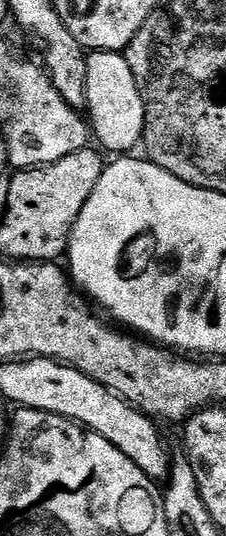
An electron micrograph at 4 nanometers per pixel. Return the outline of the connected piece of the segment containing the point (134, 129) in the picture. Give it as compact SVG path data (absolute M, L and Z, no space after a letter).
M91 52L87 55L88 66L88 98L86 108L88 109L88 123L92 129L95 141L103 144L101 147L110 154L130 154L134 147L143 143L146 135L146 111L140 90L136 86L136 78L132 78L132 70L128 66L125 55L121 52Z

